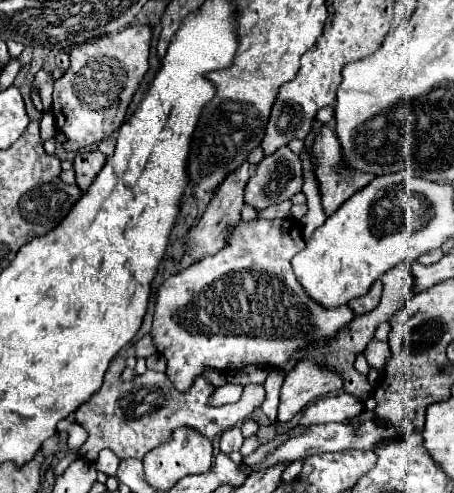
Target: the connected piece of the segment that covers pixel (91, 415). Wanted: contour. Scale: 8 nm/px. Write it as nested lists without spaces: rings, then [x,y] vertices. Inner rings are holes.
[[[109,371],[105,373],[105,381],[101,391],[83,407],[77,409],[75,421],[85,427],[89,433],[87,441],[77,451],[67,451],[65,457],[55,465],[53,473],[59,477],[63,471],[77,461],[79,457],[85,461],[95,461],[101,449],[111,449],[119,459],[143,459],[145,453],[159,447],[161,443],[167,443],[171,439],[171,433],[179,427],[189,427],[197,431],[199,435],[207,439],[215,439],[225,429],[235,427],[243,419],[247,419],[257,407],[261,407],[265,399],[265,389],[261,385],[247,385],[243,391],[243,397],[237,403],[223,405],[223,407],[209,407],[207,401],[213,395],[215,387],[207,379],[197,379],[187,395],[181,395],[173,391],[173,383],[169,383],[165,373],[147,371],[145,375],[133,379],[133,381],[121,381],[121,375],[117,375],[117,383],[109,383]]]

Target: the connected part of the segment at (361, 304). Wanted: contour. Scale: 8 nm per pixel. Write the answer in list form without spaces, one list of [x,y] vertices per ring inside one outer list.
[[[381,281],[373,283],[373,287],[369,289],[369,293],[363,295],[361,299],[355,299],[353,303],[349,303],[349,307],[353,307],[355,315],[363,315],[363,313],[373,311],[379,305],[379,299],[381,299]]]

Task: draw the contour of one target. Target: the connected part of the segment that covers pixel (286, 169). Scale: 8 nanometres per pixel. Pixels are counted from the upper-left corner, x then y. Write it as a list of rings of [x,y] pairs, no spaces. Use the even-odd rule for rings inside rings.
[[[281,147],[257,165],[245,187],[245,203],[251,205],[255,211],[263,211],[291,199],[301,189],[301,159],[289,147]]]

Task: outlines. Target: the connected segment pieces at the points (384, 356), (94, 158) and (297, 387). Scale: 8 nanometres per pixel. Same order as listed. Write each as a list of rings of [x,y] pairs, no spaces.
[[[373,339],[373,341],[369,341],[369,345],[365,347],[363,355],[365,355],[365,359],[367,359],[367,363],[369,363],[371,367],[383,369],[385,363],[387,363],[387,359],[389,359],[389,345],[383,343],[383,341]]]
[[[93,149],[93,151],[85,151],[85,153],[79,153],[75,159],[73,159],[73,169],[75,169],[75,175],[77,175],[77,185],[87,191],[93,183],[93,179],[99,175],[99,171],[103,169],[107,157],[99,151],[99,149]]]
[[[299,363],[283,381],[279,393],[279,415],[277,421],[285,423],[297,415],[307,403],[341,389],[341,377],[337,373],[325,371],[315,363]]]

